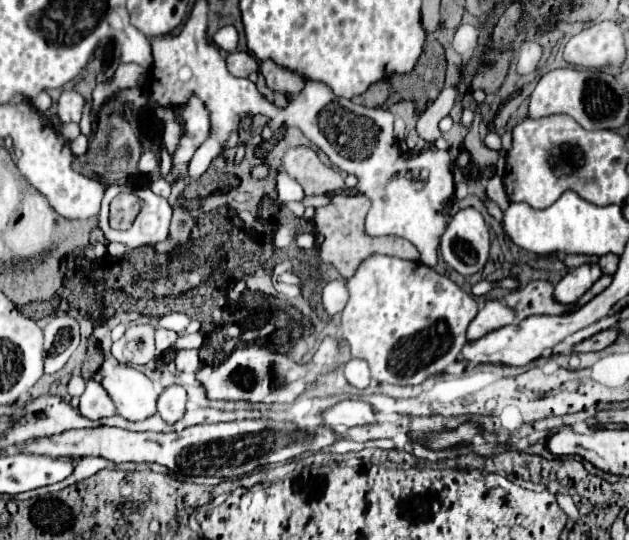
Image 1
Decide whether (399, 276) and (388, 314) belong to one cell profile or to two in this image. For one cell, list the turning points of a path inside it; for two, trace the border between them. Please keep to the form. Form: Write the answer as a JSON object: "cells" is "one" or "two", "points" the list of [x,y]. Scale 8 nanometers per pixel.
{"cells":"one","points":[[390,296]]}

